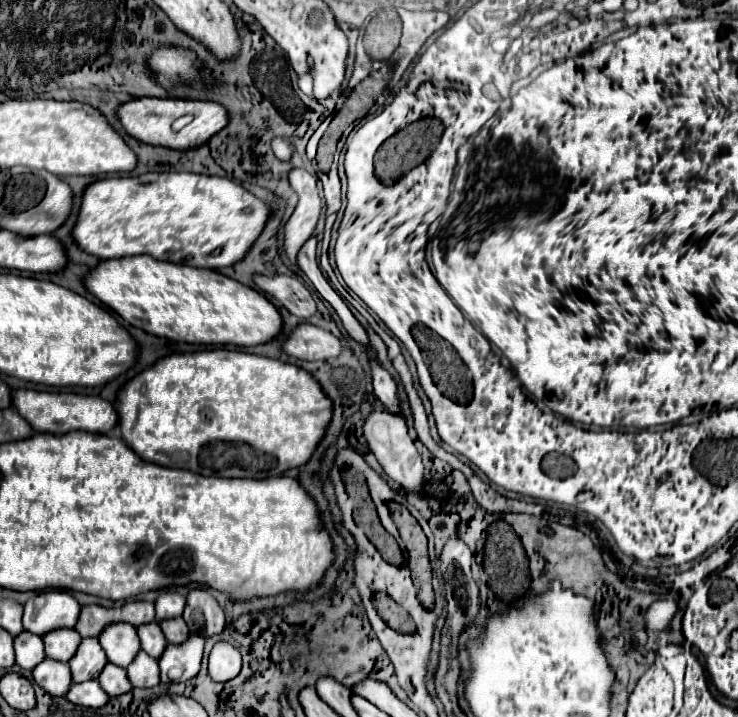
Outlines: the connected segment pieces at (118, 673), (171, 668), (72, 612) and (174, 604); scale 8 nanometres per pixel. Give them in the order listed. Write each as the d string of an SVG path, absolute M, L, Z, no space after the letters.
M111 662L105 664L105 668L99 674L99 680L97 682L111 696L119 696L119 694L125 694L125 692L131 690L131 682L127 680L125 668L119 668L117 664L111 664Z
M187 636L187 644L167 644L163 656L157 660L161 682L185 682L199 672L205 636Z
M47 590L27 600L23 628L33 634L47 634L55 628L73 628L81 604L65 590Z
M167 588L159 592L159 598L155 602L155 610L157 610L157 618L155 620L163 620L163 618L175 618L181 616L185 608L185 596L181 596L175 588Z

